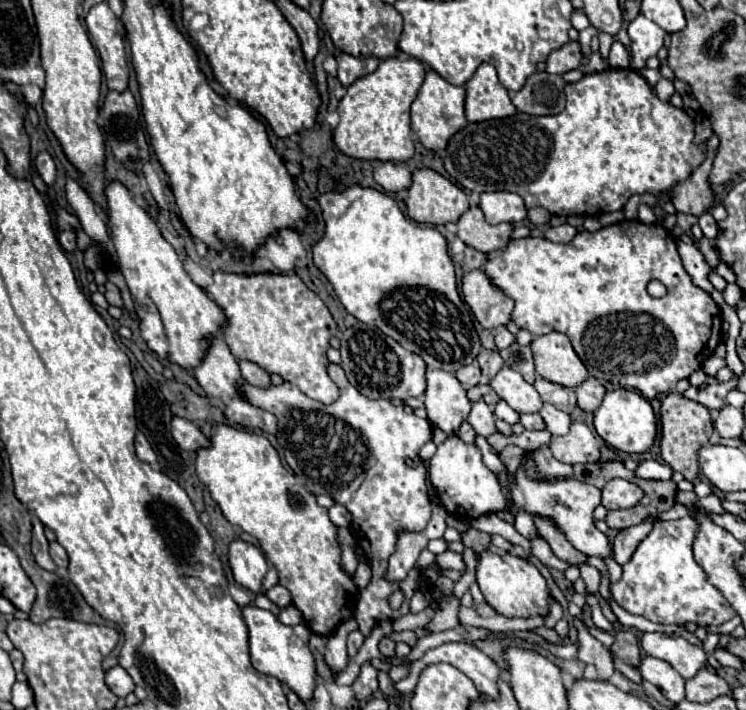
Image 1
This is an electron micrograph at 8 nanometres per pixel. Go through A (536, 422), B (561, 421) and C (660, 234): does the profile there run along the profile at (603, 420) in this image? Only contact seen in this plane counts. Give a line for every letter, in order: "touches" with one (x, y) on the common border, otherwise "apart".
A: apart
B: apart
C: touches (633, 389)

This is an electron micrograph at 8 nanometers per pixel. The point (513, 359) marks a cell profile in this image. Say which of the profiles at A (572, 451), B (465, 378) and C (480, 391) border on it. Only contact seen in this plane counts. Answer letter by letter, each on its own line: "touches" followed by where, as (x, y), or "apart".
A: apart
B: apart
C: apart

